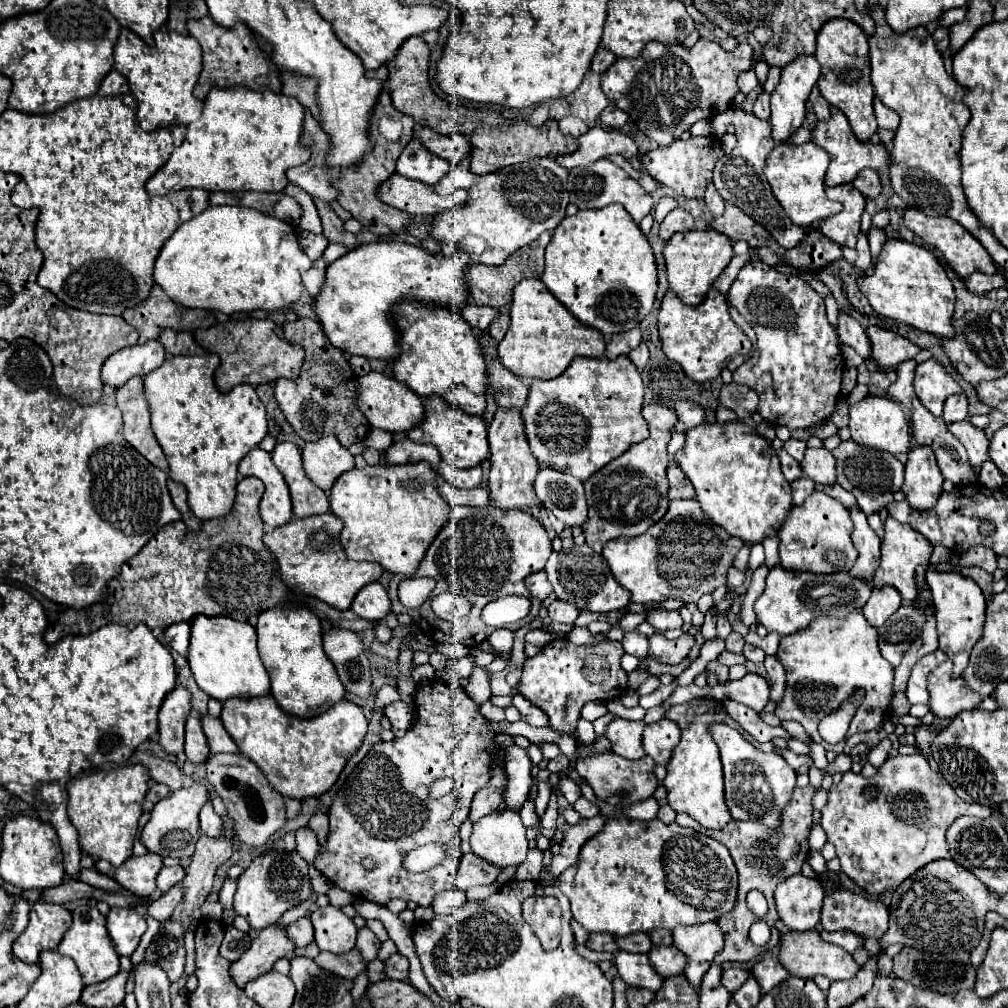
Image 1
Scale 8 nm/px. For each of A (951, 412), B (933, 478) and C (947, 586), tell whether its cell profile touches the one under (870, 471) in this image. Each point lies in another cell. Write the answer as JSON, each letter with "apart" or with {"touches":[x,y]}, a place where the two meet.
{"A":"apart","B":{"touches":[903,477]},"C":"apart"}

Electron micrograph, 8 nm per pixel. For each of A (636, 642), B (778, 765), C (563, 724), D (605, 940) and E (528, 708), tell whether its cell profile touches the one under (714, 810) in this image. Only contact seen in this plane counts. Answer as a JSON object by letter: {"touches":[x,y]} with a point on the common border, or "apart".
{"A":"apart","B":{"touches":[721,767]},"C":"apart","D":"apart","E":"apart"}

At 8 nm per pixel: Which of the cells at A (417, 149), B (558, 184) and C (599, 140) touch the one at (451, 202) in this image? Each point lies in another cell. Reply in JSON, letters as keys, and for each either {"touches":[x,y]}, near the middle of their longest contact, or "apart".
{"A":{"touches":[414,179]},"B":{"touches":[455,208]},"C":"apart"}

